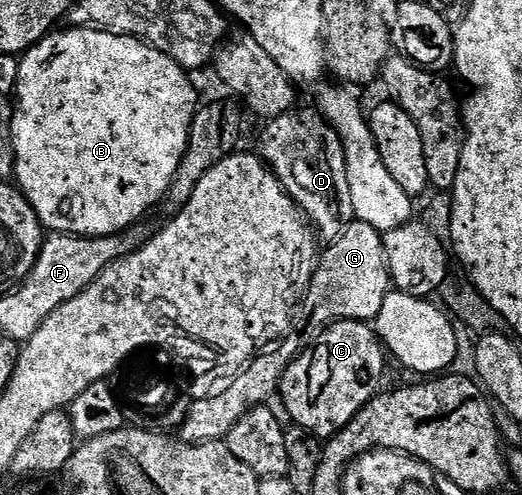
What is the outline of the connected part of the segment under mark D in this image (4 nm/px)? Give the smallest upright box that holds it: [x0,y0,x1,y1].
[257,111,355,241]

